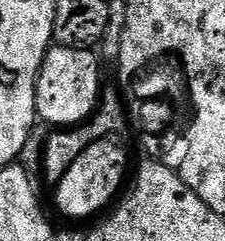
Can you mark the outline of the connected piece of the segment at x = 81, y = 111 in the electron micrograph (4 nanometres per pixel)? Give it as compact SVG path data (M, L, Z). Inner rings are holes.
M52 46L35 83L35 111L40 121L51 126L74 126L83 123L95 111L101 100L99 88L101 60L94 51L85 48Z

